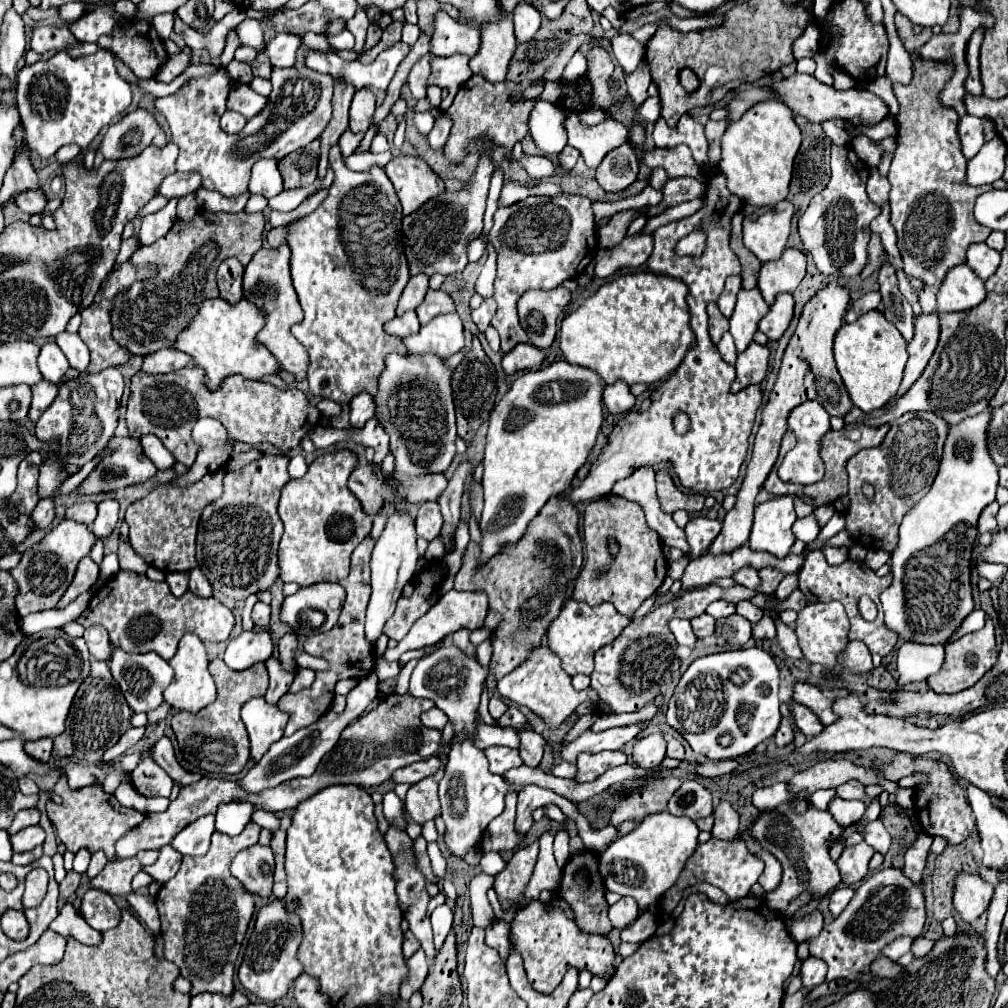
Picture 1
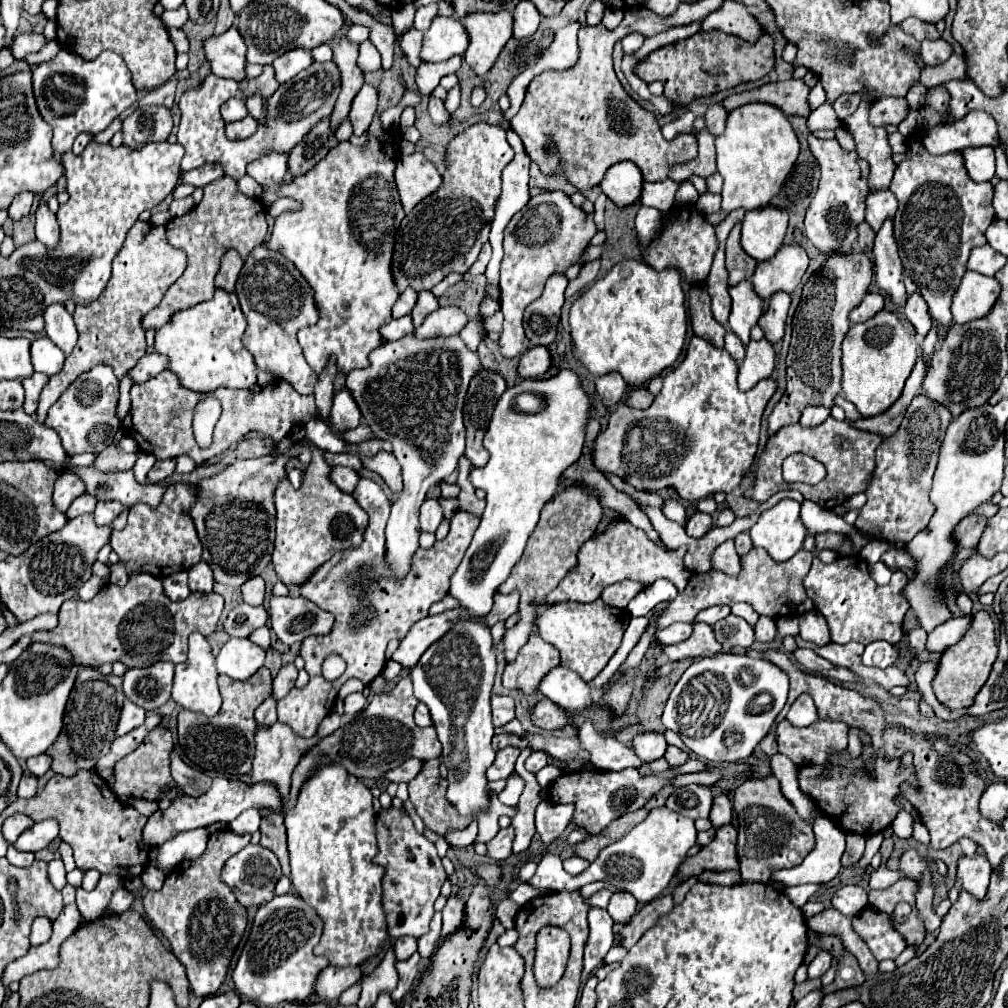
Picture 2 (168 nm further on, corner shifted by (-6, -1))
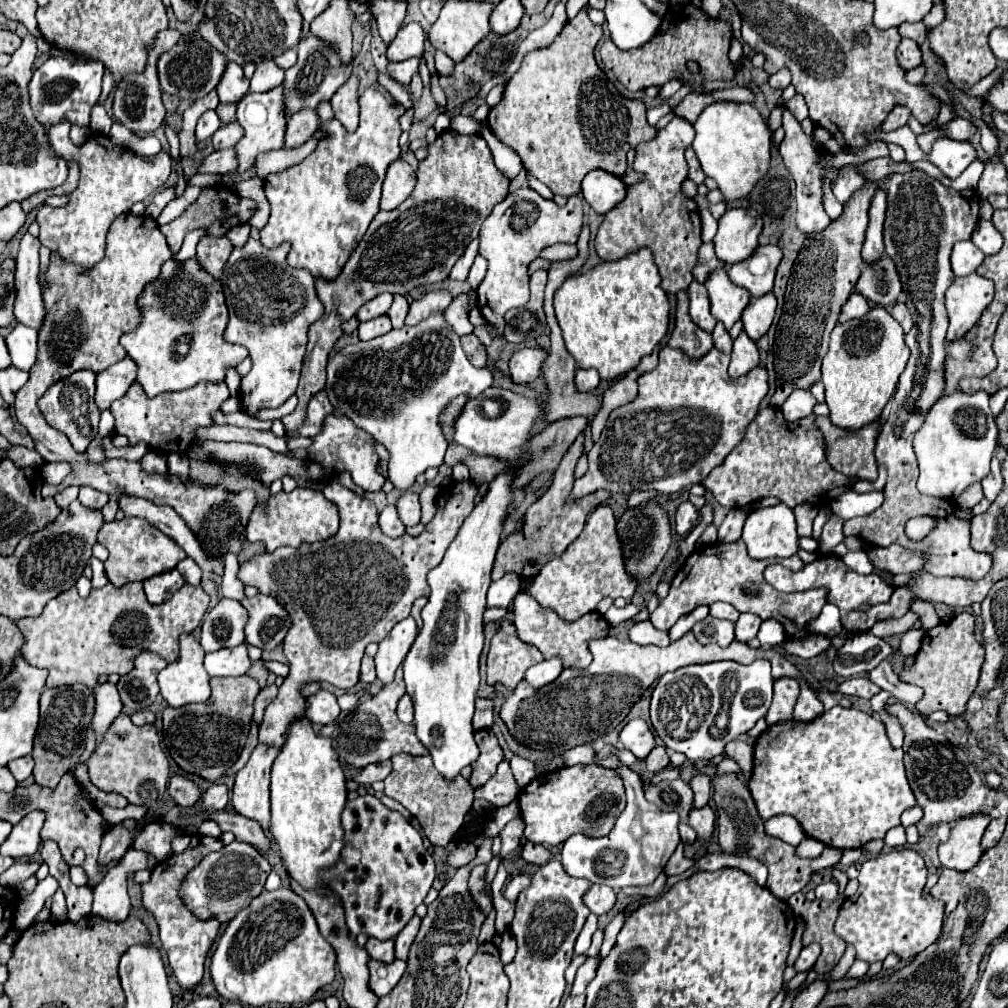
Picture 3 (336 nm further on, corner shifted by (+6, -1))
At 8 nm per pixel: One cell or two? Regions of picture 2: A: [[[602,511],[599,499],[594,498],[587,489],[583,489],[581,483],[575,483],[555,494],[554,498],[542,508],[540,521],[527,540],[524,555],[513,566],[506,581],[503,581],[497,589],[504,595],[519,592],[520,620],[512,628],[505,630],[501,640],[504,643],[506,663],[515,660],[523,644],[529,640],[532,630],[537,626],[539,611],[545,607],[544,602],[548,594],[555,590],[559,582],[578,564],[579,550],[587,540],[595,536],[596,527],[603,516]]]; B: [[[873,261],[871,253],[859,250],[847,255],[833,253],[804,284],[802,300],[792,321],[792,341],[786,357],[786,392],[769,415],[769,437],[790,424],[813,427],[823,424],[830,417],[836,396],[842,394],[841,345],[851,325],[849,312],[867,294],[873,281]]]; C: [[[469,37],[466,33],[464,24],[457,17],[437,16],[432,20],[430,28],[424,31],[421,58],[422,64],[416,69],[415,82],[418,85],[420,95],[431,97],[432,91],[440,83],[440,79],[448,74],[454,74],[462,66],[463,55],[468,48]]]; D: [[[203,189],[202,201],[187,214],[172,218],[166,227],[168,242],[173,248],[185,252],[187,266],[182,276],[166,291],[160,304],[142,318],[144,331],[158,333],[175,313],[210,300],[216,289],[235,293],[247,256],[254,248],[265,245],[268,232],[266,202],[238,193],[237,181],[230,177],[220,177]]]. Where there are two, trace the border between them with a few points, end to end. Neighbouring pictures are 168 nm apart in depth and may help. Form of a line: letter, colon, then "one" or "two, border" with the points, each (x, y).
A: one
B: two, border (830, 408), (824, 405), (808, 405), (801, 412), (798, 419), (799, 422)
C: two, border (462, 56), (456, 54), (441, 61), (423, 61)
D: two, border (244, 260), (232, 248), (222, 256), (214, 278), (214, 285), (217, 288)

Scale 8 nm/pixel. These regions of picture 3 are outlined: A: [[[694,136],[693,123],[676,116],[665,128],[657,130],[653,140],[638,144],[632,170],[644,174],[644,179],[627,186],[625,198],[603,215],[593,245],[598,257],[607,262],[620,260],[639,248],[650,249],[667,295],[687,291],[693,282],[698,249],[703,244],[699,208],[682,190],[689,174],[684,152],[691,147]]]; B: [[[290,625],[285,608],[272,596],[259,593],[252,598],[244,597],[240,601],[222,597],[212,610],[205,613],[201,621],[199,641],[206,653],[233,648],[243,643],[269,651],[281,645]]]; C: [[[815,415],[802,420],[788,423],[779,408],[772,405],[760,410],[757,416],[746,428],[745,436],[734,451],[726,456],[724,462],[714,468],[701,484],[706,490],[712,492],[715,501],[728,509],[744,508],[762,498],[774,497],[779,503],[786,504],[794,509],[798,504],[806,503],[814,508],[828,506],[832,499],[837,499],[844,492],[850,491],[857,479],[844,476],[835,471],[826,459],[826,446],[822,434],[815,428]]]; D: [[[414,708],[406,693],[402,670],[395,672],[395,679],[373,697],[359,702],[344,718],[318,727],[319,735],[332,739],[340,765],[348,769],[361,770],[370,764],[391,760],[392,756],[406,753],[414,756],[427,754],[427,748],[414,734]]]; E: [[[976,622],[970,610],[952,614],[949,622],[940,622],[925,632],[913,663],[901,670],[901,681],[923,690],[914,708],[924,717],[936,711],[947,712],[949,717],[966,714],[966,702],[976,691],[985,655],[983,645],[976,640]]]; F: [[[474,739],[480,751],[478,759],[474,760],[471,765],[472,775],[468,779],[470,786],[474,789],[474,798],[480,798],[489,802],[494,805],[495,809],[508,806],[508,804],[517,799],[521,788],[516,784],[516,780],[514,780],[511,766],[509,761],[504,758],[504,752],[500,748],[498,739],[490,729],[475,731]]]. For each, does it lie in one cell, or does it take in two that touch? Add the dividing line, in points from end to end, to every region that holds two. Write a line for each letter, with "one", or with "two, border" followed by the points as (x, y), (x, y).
A: one
B: two, border (239, 601), (247, 612), (247, 619), (243, 627), (245, 642)
C: one
D: two, border (405, 692), (398, 700), (396, 715), (404, 723), (412, 723)
E: one
F: two, border (504, 758), (493, 774), (474, 789)

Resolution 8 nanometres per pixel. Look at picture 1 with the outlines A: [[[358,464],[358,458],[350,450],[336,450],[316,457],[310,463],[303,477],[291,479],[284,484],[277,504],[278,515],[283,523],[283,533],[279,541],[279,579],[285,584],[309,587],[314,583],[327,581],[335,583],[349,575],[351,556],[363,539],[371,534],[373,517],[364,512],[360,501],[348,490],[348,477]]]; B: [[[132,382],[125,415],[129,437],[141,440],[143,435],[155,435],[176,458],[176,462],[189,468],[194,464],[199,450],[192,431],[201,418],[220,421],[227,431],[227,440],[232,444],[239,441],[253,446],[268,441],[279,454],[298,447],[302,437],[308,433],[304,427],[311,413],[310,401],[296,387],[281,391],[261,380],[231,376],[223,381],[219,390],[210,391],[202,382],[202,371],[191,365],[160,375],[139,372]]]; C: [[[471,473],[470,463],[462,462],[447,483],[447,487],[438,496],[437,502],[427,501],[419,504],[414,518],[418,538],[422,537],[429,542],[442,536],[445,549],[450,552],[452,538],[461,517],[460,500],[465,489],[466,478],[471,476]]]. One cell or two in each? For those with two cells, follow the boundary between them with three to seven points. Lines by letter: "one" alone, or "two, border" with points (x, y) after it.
A: one
B: one
C: two, border (437, 501), (442, 515), (441, 535)

